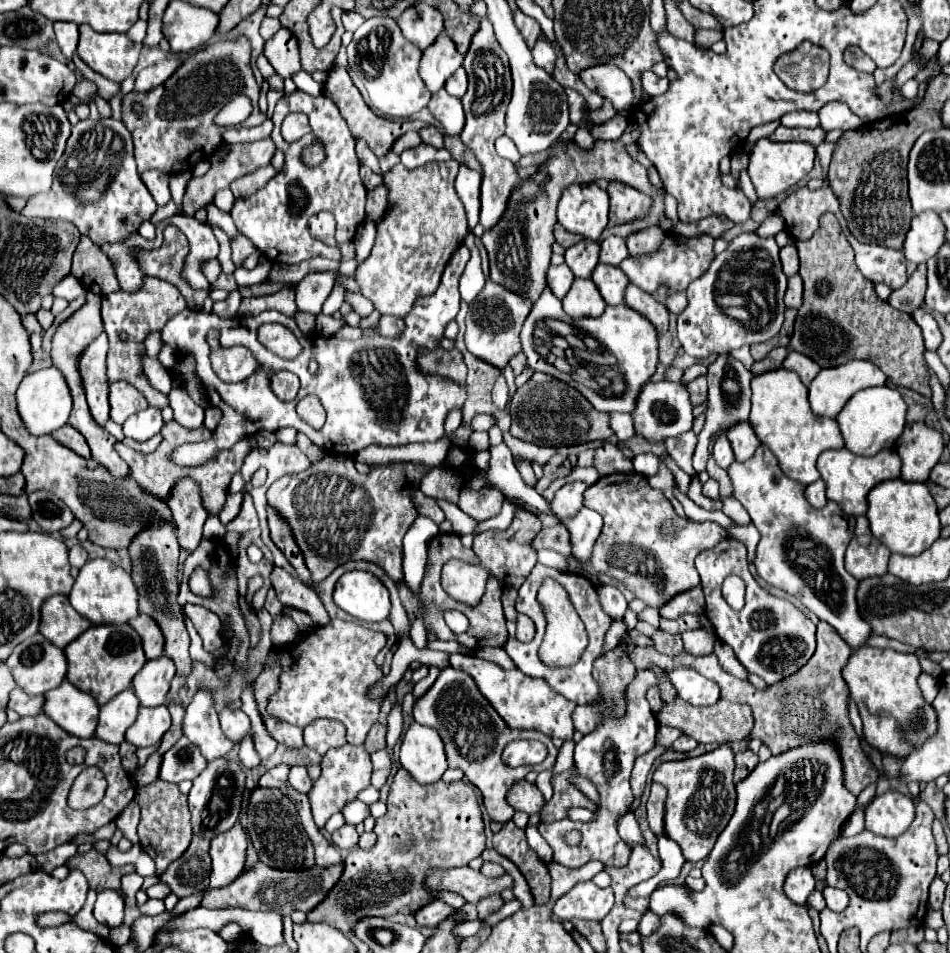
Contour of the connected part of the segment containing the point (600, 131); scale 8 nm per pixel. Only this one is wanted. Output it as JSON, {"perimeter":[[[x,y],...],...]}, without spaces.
{"perimeter":[[[614,116],[612,122],[604,122],[602,126],[596,126],[596,128],[590,130],[590,132],[592,132],[598,140],[600,140],[600,138],[612,140],[612,138],[616,138],[616,136],[622,136],[622,130],[626,128],[626,124],[628,124],[628,118],[624,118],[624,116]]]}

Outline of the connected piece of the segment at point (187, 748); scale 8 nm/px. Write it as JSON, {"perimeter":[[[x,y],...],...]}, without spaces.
{"perimeter":[[[182,736],[166,754],[162,754],[162,766],[158,778],[164,782],[182,782],[196,778],[208,766],[200,750]]]}

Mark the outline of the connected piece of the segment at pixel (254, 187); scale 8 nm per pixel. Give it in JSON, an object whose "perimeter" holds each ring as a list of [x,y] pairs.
{"perimeter":[[[264,166],[264,168],[258,168],[256,172],[252,174],[246,174],[242,178],[236,178],[232,184],[230,184],[230,190],[236,198],[246,198],[246,196],[252,196],[254,192],[262,190],[268,180],[272,180],[276,174],[276,170],[272,166]]]}

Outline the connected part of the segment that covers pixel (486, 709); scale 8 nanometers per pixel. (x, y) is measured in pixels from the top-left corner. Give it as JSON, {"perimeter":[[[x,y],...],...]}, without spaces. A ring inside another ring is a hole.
{"perimeter":[[[452,666],[444,668],[436,682],[428,688],[424,696],[420,696],[414,702],[414,720],[422,726],[430,726],[438,730],[444,746],[450,768],[460,768],[464,776],[482,792],[484,806],[494,822],[508,822],[512,820],[512,806],[506,806],[506,792],[510,786],[518,780],[522,780],[530,770],[544,772],[550,770],[556,762],[558,748],[552,744],[552,740],[534,730],[512,730],[506,726],[506,722],[498,716],[498,712],[490,706],[490,702],[480,694],[476,688],[476,682],[464,674],[462,670],[454,670]],[[512,740],[540,740],[548,748],[546,760],[534,766],[522,766],[522,768],[510,768],[502,762],[502,750]]]}

